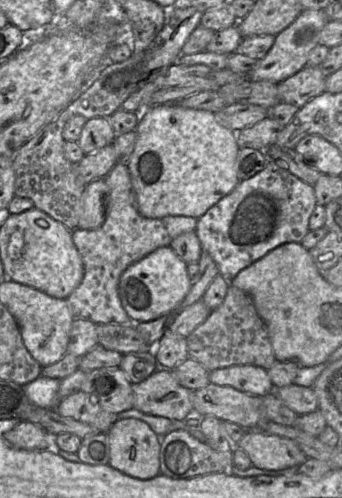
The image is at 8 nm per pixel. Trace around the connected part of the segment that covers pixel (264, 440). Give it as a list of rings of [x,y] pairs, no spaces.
[[[248,431],[237,447],[248,454],[253,466],[266,470],[300,466],[308,458],[291,439],[260,432]]]

